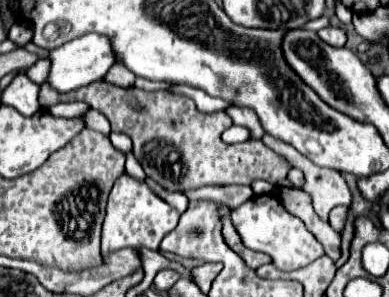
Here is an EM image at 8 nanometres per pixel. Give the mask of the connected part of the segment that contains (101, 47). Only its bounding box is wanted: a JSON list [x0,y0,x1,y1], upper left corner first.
[46,34,116,92]

